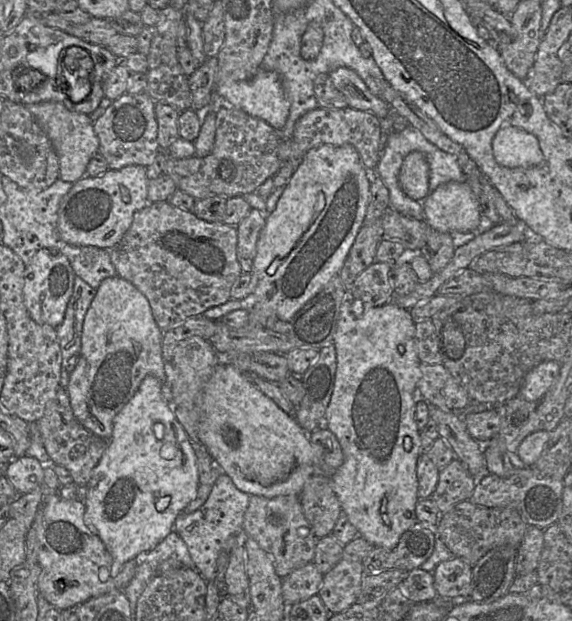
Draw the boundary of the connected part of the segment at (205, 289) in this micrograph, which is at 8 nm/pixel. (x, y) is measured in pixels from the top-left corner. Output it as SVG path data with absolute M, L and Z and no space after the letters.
M166 200L148 203L134 213L128 231L110 249L110 259L117 275L132 283L148 299L155 322L165 331L231 299L231 288L242 274L236 248L236 226L205 221Z

